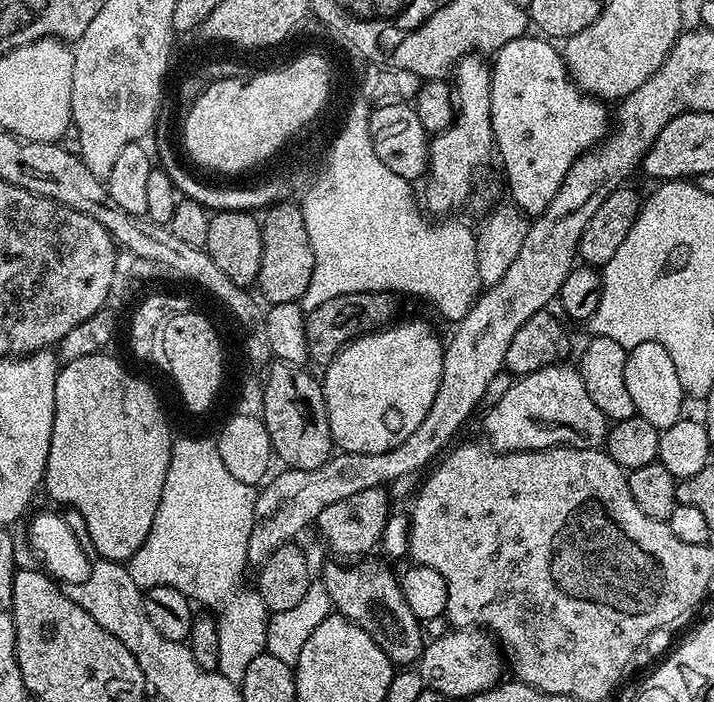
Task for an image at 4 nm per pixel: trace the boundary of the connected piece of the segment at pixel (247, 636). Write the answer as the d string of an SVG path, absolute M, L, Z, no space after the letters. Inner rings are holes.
M177 435L172 442L172 457L166 470L166 482L162 486L162 498L154 514L154 526L144 545L126 564L128 572L141 590L154 586L174 586L174 590L182 590L182 594L186 594L193 602L201 600L204 604L225 603L224 609L218 613L220 641L217 666L223 676L237 682L246 674L250 662L254 662L258 654L265 652L267 646L270 613L262 602L259 591L252 590L245 596L232 596L244 576L244 568L249 567L248 543L257 495L257 489L253 485L240 482L226 470L215 439L203 440L200 436Z

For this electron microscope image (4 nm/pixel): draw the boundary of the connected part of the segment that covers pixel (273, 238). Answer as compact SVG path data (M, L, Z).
M296 202L273 204L263 215L262 266L258 270L255 287L260 288L269 305L295 304L306 294L314 274L314 254L306 234L304 215Z

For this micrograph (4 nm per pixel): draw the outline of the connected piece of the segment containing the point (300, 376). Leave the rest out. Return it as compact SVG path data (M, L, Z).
M283 362L273 363L267 369L268 376L263 377L262 419L269 432L275 459L284 463L281 465L298 470L314 470L333 455L334 445L321 381L317 377L315 380L304 370L303 367Z

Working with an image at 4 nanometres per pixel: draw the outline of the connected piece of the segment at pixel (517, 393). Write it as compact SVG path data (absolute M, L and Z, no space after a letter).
M568 362L548 365L516 378L498 404L483 413L487 443L498 452L537 452L547 448L599 449L608 439L610 421L595 405L581 373Z

